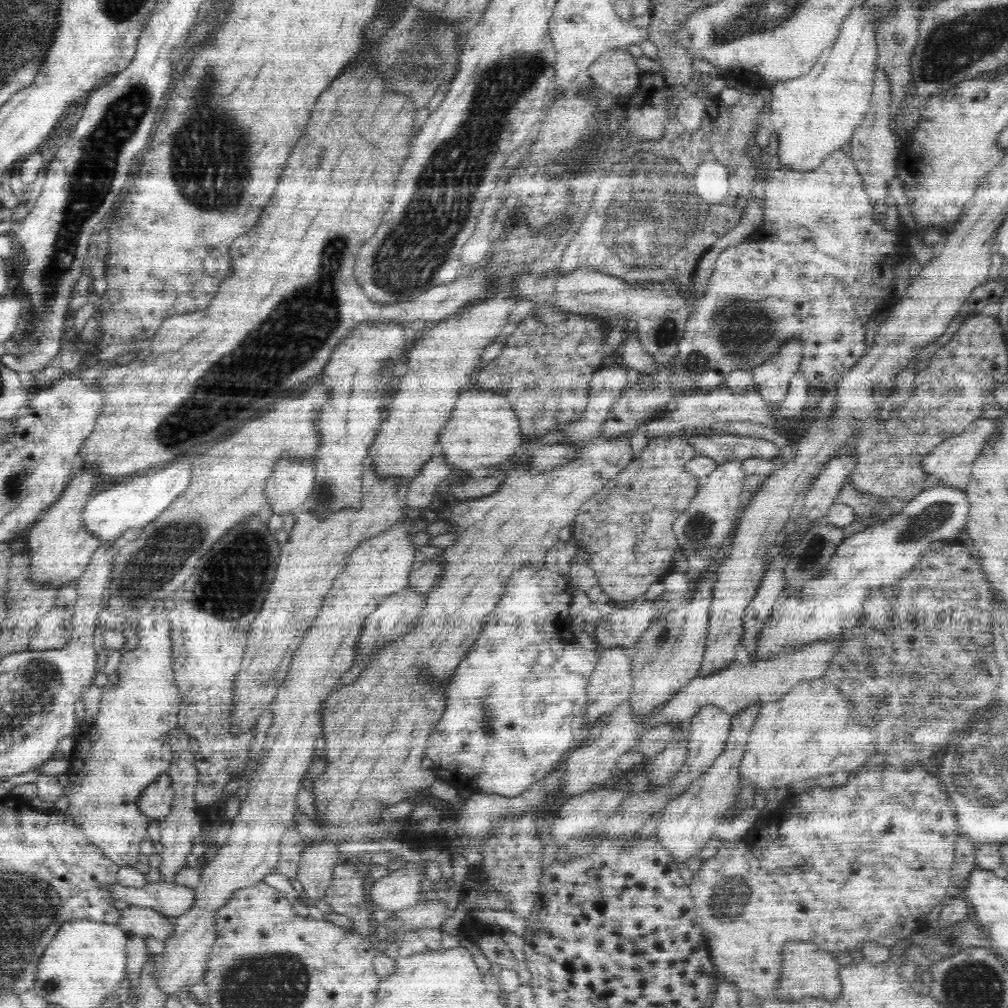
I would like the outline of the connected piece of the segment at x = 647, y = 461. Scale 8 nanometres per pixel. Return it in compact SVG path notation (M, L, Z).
M680 432L666 437L652 437L648 446L616 478L609 480L580 506L579 515L571 524L572 544L588 554L586 562L594 570L602 593L608 595L613 602L618 602L617 606L625 606L630 600L642 601L650 584L672 572L672 560L678 548L672 526L676 518L688 510L700 484L700 479L684 467L699 453L692 447L692 443L681 443L684 439L685 436Z

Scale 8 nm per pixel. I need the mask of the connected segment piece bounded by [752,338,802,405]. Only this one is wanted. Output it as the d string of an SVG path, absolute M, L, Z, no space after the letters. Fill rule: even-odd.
M790 338L782 344L778 354L774 354L768 362L756 366L753 378L759 393L770 404L778 404L786 398L790 380L798 372L798 365L802 358L802 345L799 338Z

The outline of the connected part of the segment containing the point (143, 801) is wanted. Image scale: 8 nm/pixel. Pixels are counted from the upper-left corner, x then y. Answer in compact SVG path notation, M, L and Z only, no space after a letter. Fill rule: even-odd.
M167 773L162 774L145 786L136 806L144 816L159 820L171 811L174 793L170 776Z

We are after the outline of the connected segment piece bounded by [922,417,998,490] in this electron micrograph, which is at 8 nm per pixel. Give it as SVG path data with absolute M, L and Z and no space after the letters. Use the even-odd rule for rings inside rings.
M982 417L971 422L961 434L940 442L922 460L922 467L924 467L928 478L931 479L931 483L950 485L964 490L965 486L970 482L972 468L974 462L976 462L976 458L982 454L984 446L994 438L996 432L998 432L996 420Z

